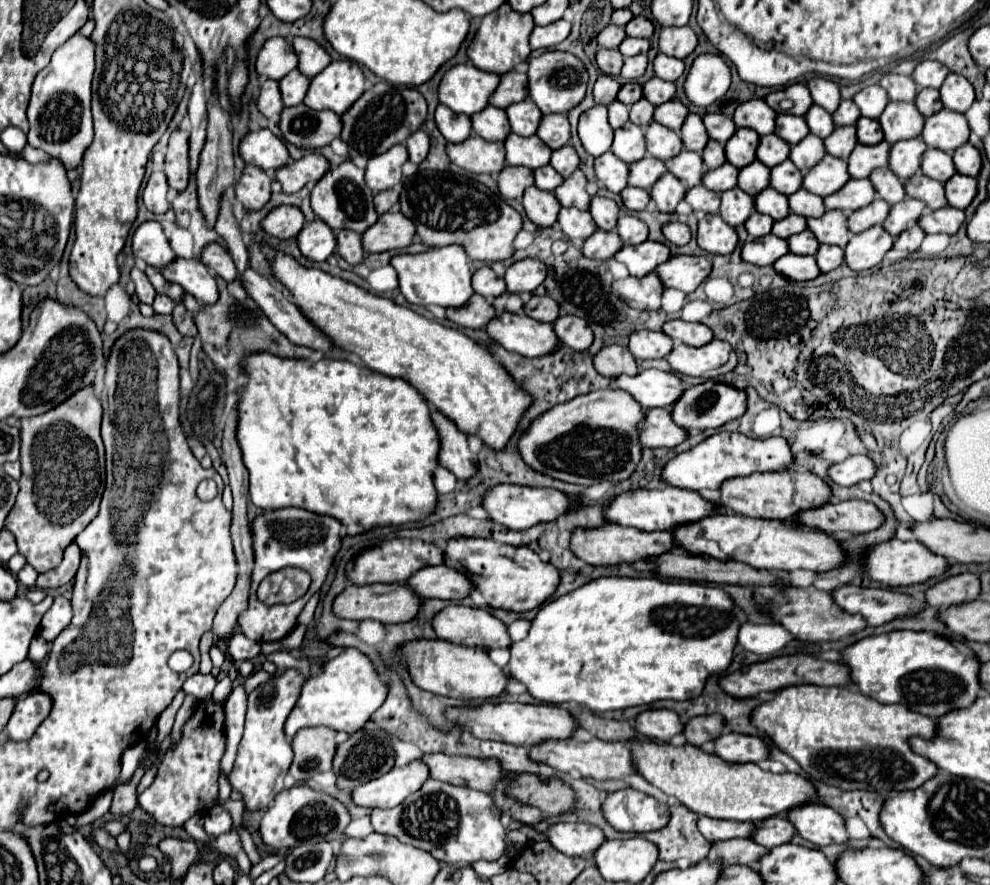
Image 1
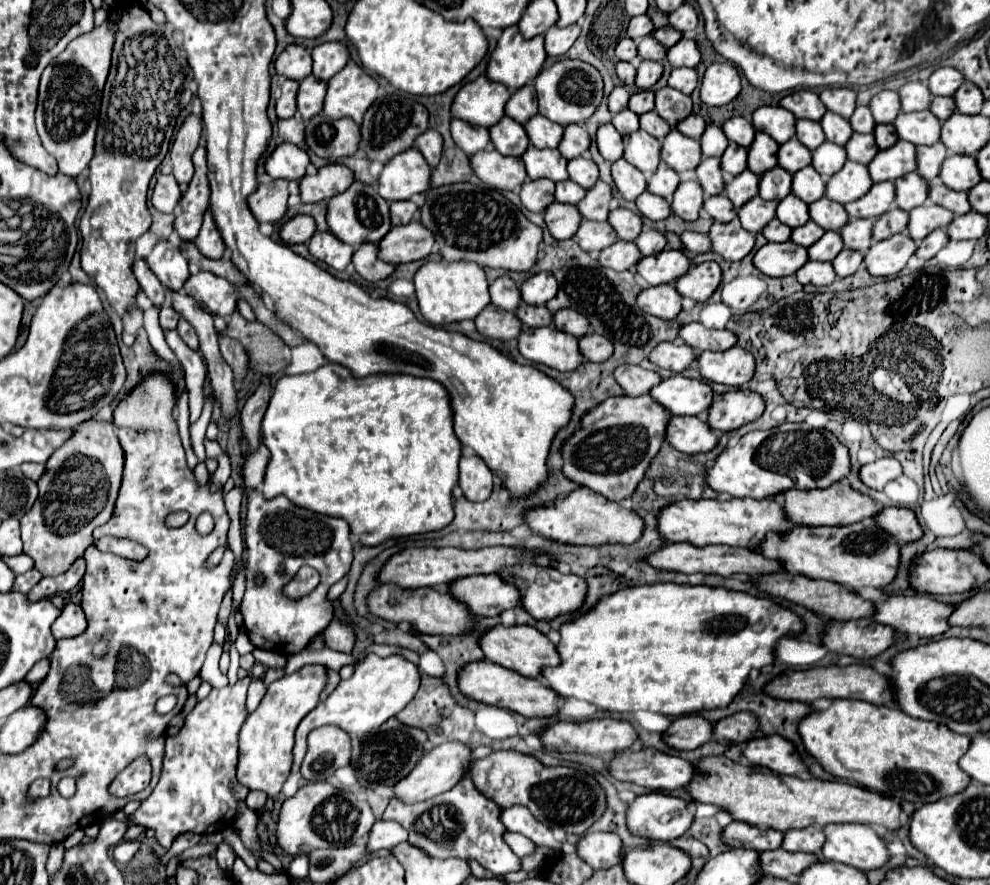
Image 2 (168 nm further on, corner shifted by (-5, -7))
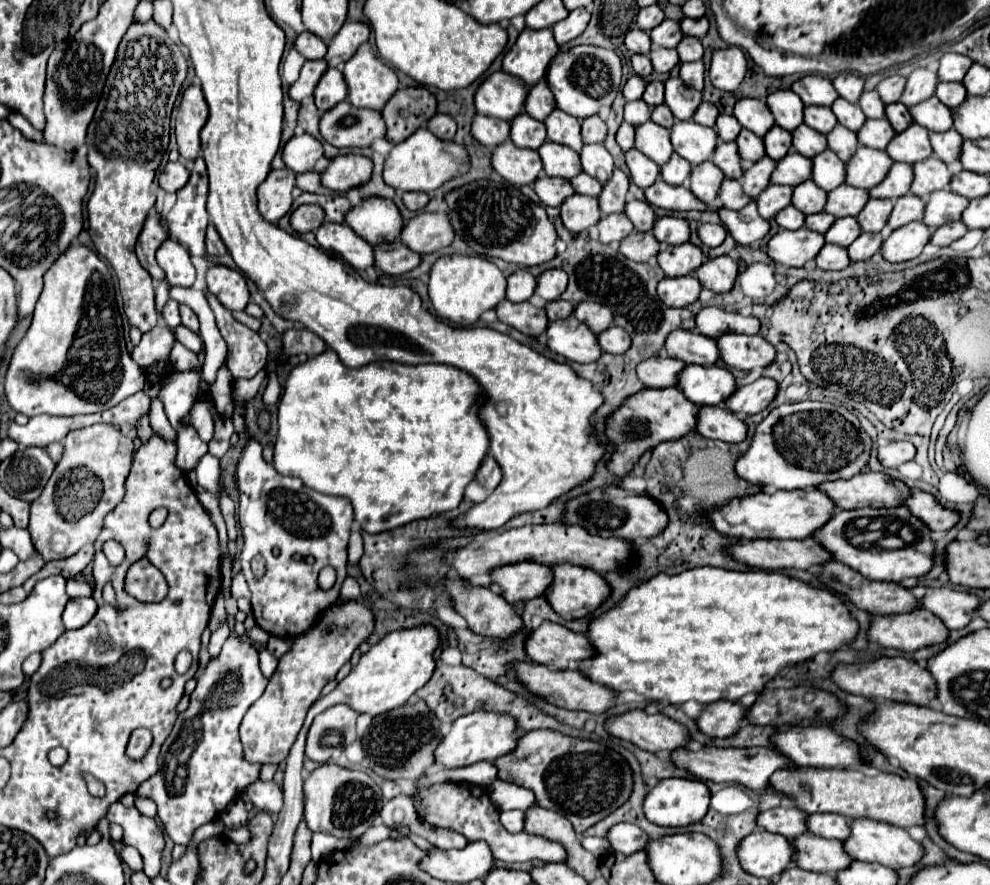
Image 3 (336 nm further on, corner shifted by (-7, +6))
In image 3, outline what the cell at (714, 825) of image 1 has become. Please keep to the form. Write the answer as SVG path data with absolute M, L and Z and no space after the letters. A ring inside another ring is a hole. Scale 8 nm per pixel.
M775 807L769 811L761 811L757 817L757 825L771 833L793 839L807 833L807 817L809 813L797 807Z

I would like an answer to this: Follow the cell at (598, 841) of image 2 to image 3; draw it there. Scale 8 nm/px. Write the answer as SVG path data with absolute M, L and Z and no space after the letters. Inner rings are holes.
M619 823L611 827L607 839L611 841L611 849L623 855L645 851L645 845L651 841L651 837L633 823Z

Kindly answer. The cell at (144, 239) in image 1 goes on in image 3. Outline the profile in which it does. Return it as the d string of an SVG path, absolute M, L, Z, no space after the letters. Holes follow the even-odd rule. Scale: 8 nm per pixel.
M167 239L157 251L157 261L171 287L191 287L195 283L191 255L183 245L177 245L177 241Z

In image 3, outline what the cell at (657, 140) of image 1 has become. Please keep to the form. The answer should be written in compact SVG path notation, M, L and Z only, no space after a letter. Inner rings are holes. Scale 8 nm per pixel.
M687 119L687 121L677 121L673 125L671 141L673 141L675 153L679 153L695 167L711 159L719 137L713 127L703 127L703 125L697 125L693 119Z

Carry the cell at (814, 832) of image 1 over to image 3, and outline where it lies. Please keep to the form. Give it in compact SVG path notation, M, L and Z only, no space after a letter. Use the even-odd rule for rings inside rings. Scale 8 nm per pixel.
M853 819L851 823L851 837L845 841L845 851L857 859L857 861L871 861L881 863L891 869L903 869L919 863L925 855L925 849L921 843L909 837L909 833L901 827L877 823L873 819Z

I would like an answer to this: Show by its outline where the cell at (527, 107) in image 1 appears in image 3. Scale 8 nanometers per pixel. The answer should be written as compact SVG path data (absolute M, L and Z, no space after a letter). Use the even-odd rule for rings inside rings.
M555 109L545 119L545 125L547 125L547 137L551 141L567 145L567 147L575 149L577 153L581 151L583 139L581 139L581 121L579 119L575 119L573 115L569 115L561 109Z

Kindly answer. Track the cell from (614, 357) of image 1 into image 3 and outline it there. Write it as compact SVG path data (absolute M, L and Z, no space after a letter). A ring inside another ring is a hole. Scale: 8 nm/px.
M651 357L637 365L637 375L645 387L665 389L677 385L679 373L685 369L685 361L673 357Z

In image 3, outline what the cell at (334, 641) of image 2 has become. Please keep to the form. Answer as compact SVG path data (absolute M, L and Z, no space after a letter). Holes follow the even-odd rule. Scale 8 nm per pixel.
M347 577L343 587L341 587L341 599L359 599L361 597L361 589L355 577Z

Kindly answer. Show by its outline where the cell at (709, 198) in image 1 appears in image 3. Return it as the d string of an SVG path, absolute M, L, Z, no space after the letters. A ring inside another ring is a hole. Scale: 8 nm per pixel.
M725 179L723 185L721 185L721 191L719 191L719 199L723 201L723 207L727 209L743 209L747 203L751 203L749 197L745 197L743 193L743 187L739 181L735 179Z

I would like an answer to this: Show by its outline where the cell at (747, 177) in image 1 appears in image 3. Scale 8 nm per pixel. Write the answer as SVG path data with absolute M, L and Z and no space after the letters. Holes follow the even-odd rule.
M789 151L785 159L781 159L771 175L771 183L777 185L799 185L811 177L811 165L813 161L809 157L803 157L797 151Z

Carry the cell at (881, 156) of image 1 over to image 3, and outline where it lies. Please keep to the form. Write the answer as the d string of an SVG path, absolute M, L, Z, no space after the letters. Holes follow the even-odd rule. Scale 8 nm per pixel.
M913 123L911 127L893 137L893 141L887 145L887 153L893 161L903 161L911 165L921 159L927 159L933 153L933 147L929 143L929 131Z

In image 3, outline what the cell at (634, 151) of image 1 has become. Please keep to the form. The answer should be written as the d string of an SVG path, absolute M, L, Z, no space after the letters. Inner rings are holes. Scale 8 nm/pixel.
M647 121L637 127L635 149L653 159L657 165L665 165L673 155L673 145L669 141L669 129Z

